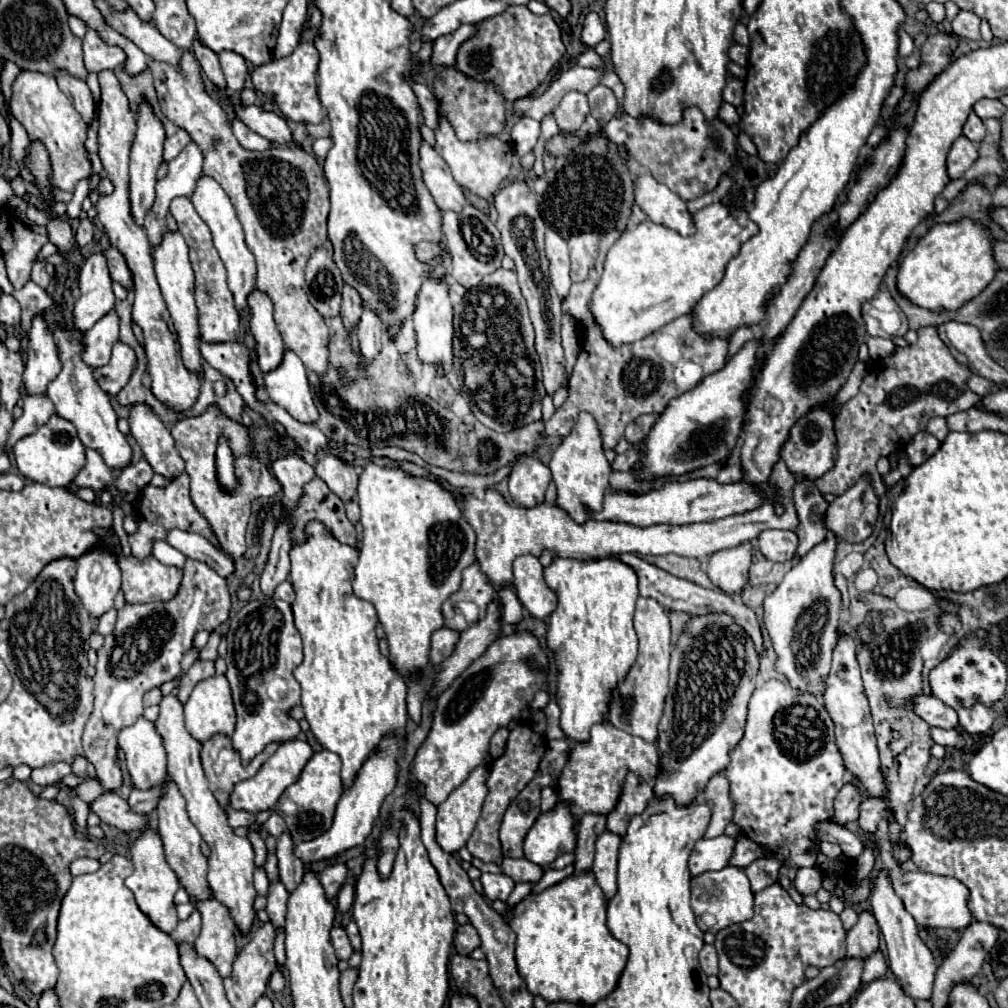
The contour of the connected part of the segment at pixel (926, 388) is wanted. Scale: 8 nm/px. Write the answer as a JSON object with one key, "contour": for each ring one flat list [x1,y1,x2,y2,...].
{"contour":[[936,327,918,329,918,341,910,347,898,347,894,355,876,361,868,369,858,395,842,405,834,421,838,457,834,467,814,481,816,487,822,493,842,495,858,481,860,475,868,473,872,477,876,495,882,497,886,493,886,485,882,475,876,471,876,461,906,449,912,437,926,429,930,417,948,417,976,407,982,399,970,391,970,377,972,371,952,357,948,347,938,337]]}

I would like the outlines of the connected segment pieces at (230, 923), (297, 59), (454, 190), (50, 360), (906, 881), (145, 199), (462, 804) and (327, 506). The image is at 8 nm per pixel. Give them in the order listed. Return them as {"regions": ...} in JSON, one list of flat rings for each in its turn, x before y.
{"regions":[[[214,893,208,899,196,901,196,909,202,913,202,931,194,941,198,955,210,959,222,977,232,971,236,957,236,923]],[[301,41,292,55,274,59,266,65,256,67,256,71,252,73,254,89,272,93,284,117,288,117,292,121,302,121,302,123,320,123,322,105,320,105,320,99,316,93,316,85,312,83,312,79,317,79,318,62,319,54,313,42]],[[424,139,420,141,420,169,428,191,442,211,460,211,466,205,462,187,454,181,450,167,440,159,436,149]],[[34,315,28,329,28,347,26,347,26,371,24,387,28,393,46,393,46,385,56,379,60,373,58,351,48,329,48,323,42,315]],[[924,871,904,873,902,879,894,879,894,891,904,901,904,907,912,913,916,923,924,927,950,927,950,929,964,929,972,923,972,911,968,907,968,887,952,877,932,875]],[[142,101,136,111,136,137,132,141,130,149,130,207,132,207,132,217,136,225,142,227,144,217,148,209,154,203,154,185,156,185,156,171,160,167,162,159,162,145,166,139,166,131,162,121,156,117,152,105,148,101]],[[480,765,480,767,474,767,468,775,468,779,456,787,448,799,444,803,438,805,438,819,436,819,436,841,440,843,440,847,448,853,456,853,460,847,466,845,468,837,472,835,474,827,476,827,476,821,480,817,480,811,482,811,482,803,484,803,484,797,488,793,488,787,486,787,486,779,488,779,488,767]],[[318,477,304,485,302,501,294,509,294,515,292,515,294,527,290,533,292,541,304,541,304,525,310,519,322,521,328,527,328,531,342,543,352,547,358,545,358,537,356,537,354,525,346,517,344,503]]]}

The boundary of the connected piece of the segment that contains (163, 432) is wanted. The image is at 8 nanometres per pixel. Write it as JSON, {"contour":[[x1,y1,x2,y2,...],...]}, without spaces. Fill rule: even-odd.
{"contour":[[148,403,130,405,130,433,142,447,146,461,164,477,178,477,184,471,184,461,176,451,174,439]]}

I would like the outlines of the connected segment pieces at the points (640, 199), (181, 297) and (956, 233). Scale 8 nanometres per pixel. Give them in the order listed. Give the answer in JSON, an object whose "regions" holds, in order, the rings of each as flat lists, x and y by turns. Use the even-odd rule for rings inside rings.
{"regions":[[[642,173,634,179,634,203,650,217,650,221,664,225,680,235,694,233,686,201,682,201,648,173]],[[166,229,162,235,162,241,152,249,152,257,154,257,154,269,156,269,158,285,162,289,162,297,168,305,174,327,178,331,178,341,182,347,184,365,190,371,202,373,200,349,198,349,198,341,200,341,200,329,198,329,198,317,196,317,198,311,194,305,194,271,192,271,192,265,188,259,188,245,184,243,184,237,180,235,180,231]],[[970,217,934,225,904,257,898,271,900,293,912,303,932,311,962,307,976,297,998,271,996,259,992,259,992,243,996,243,996,239,990,235,990,229]]]}

